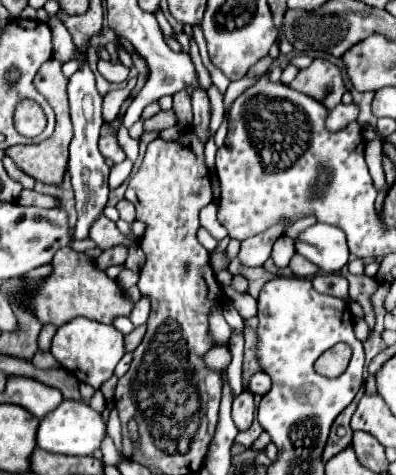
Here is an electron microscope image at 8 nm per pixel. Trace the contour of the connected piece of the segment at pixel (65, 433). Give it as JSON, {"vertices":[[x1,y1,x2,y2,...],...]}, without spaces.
{"vertices":[[64,400,54,412,50,412,46,418,42,418,36,442,38,448,46,452,56,452,56,454,70,454,70,456,92,456,102,440,106,436,106,422,104,416,96,410,92,410,86,402,82,400]]}

